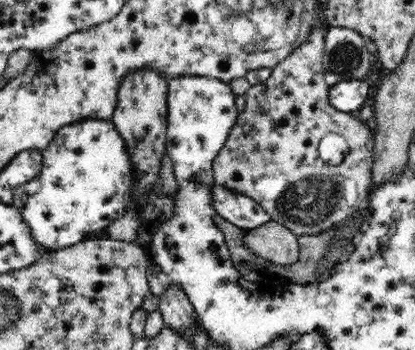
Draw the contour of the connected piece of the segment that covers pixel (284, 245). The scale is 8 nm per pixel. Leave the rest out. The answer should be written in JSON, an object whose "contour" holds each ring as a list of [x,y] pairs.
{"contour":[[[272,220],[246,231],[243,244],[274,265],[288,266],[299,259],[298,238],[283,224]]]}

